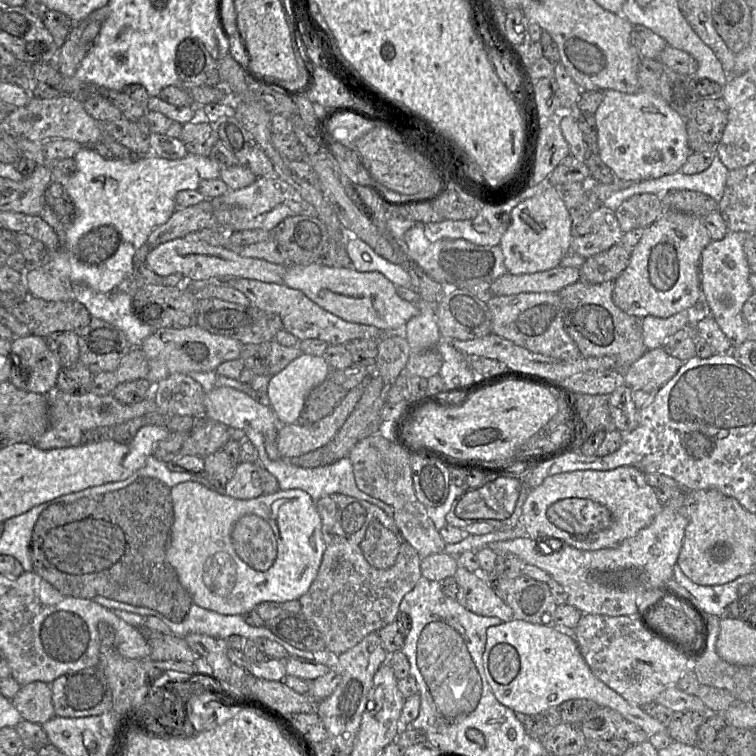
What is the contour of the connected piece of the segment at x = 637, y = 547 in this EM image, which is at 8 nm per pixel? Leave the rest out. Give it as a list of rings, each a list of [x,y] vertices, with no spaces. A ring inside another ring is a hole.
[[[682,494],[664,504],[661,512],[635,536],[613,548],[580,550],[560,539],[533,540],[529,537],[492,542],[487,547],[497,554],[512,553],[523,563],[549,573],[568,593],[567,604],[582,614],[638,617],[642,610],[637,607],[638,597],[651,589],[666,589],[665,583],[673,578],[687,524],[687,509]]]

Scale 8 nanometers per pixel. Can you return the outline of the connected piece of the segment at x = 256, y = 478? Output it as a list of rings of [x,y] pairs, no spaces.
[[[250,462],[239,463],[232,478],[224,487],[224,493],[242,500],[263,495],[258,465]]]

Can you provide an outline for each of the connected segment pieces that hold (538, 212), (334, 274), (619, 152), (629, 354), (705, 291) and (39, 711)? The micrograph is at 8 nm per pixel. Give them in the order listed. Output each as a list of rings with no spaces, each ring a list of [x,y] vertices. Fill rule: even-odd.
[[[547,180],[539,194],[522,201],[510,213],[509,226],[499,244],[507,273],[533,274],[557,267],[569,252],[571,239],[570,214],[555,185],[548,183]]]
[[[320,262],[309,265],[288,265],[283,283],[302,291],[321,308],[347,322],[375,326],[384,333],[401,333],[406,323],[418,313],[418,307],[401,299],[397,294],[397,287],[380,272],[358,272],[353,267],[333,268]]]
[[[613,89],[605,90],[594,118],[598,136],[598,154],[620,181],[639,182],[673,174],[680,170],[690,155],[685,120],[652,91],[639,89],[629,94]]]
[[[578,281],[561,289],[559,295],[564,304],[564,328],[576,343],[582,357],[610,356],[616,361],[616,369],[624,371],[641,358],[647,352],[647,348],[643,343],[642,336],[643,318],[629,315],[614,304],[612,299],[614,285],[614,281],[600,284]]]
[[[728,231],[721,240],[711,241],[703,249],[700,258],[702,303],[732,347],[738,346],[748,339],[748,324],[742,316],[742,307],[754,293],[749,283],[751,272],[743,249],[746,235],[748,233]]]
[[[34,681],[21,686],[11,703],[22,719],[32,723],[43,724],[55,716],[51,686],[45,682]]]

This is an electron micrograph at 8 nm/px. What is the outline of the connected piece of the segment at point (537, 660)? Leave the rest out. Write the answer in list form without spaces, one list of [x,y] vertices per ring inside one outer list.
[[[520,619],[489,627],[482,663],[494,696],[514,712],[527,716],[540,715],[548,709],[557,709],[563,702],[585,699],[595,702],[599,707],[617,711],[640,727],[648,737],[666,732],[666,724],[646,714],[643,707],[627,702],[593,674],[569,631]]]

